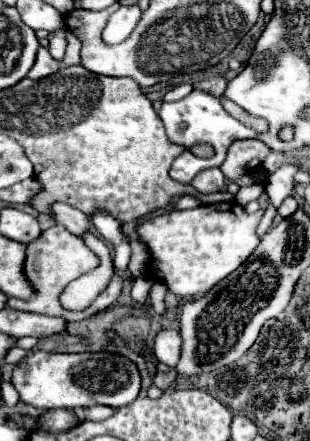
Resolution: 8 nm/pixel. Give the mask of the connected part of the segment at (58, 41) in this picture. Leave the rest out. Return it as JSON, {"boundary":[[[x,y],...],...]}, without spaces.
{"boundary":[[[64,27],[64,29],[58,29],[58,31],[48,33],[48,41],[50,41],[48,51],[50,51],[50,55],[52,55],[54,59],[58,59],[58,61],[62,61],[64,51],[66,51],[66,31],[68,31],[68,29]]]}

